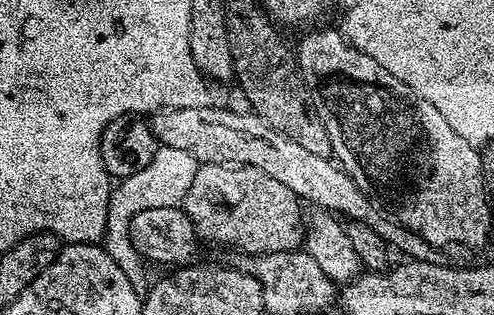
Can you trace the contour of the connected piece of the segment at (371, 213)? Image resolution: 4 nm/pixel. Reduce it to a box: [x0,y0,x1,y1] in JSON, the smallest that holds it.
[148,106,439,264]

